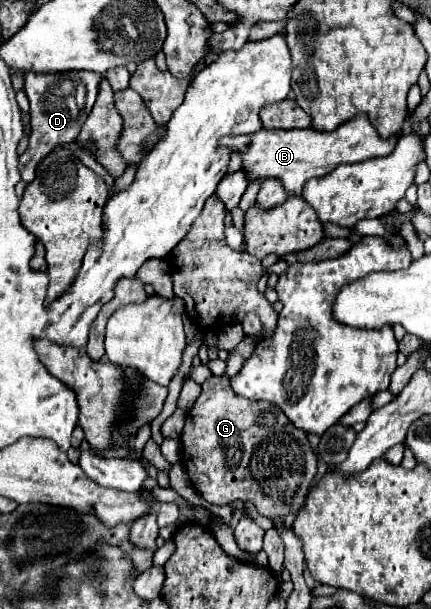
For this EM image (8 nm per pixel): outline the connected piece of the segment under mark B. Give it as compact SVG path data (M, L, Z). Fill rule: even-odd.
M358 114L356 118L350 118L348 122L340 124L332 132L320 132L314 128L304 128L304 130L258 130L248 136L232 136L232 138L222 138L220 144L230 146L236 152L242 152L244 164L242 168L248 174L248 180L254 178L280 178L284 188L290 194L300 196L302 186L310 178L320 178L330 174L336 166L340 164L356 164L364 162L376 156L388 156L396 142L400 140L402 134L394 134L392 138L380 138L376 134L376 128L372 122L368 122L366 114Z

